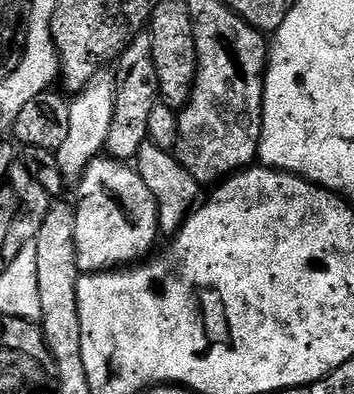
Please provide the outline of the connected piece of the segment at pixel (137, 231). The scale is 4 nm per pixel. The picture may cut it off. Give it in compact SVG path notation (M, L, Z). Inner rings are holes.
M102 155L89 164L79 188L81 202L75 205L75 251L82 274L113 271L140 262L159 238L159 230L157 205L136 168Z

